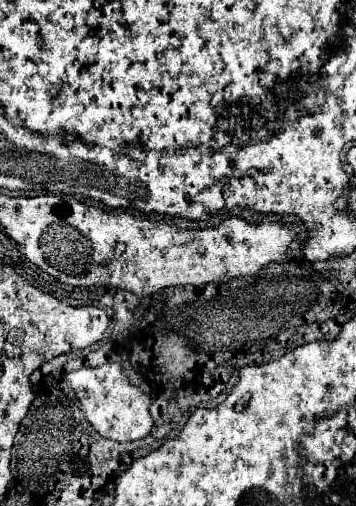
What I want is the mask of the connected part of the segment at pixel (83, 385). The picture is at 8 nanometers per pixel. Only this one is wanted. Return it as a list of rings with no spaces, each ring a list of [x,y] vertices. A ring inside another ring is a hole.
[[[107,363],[101,367],[81,367],[77,371],[67,373],[63,381],[67,381],[69,387],[75,391],[87,415],[87,421],[101,437],[127,443],[143,439],[151,431],[153,427],[153,419],[149,415],[151,399],[139,387],[133,387],[129,383],[119,363]]]

